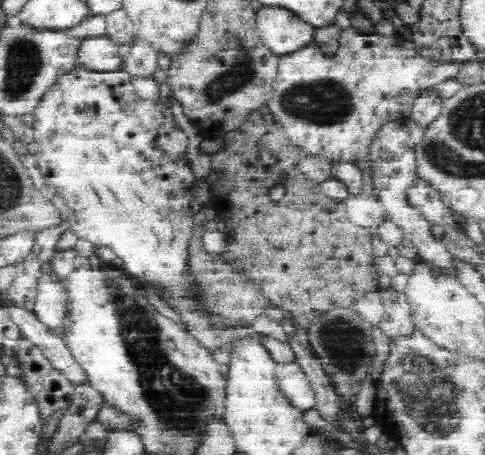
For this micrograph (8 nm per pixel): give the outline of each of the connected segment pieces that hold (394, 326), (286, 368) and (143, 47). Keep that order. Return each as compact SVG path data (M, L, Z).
M391 287L386 290L379 290L383 313L381 314L381 321L378 323L382 332L388 338L398 334L410 334L414 330L411 319L411 307L406 301L406 296L398 290Z
M277 363L275 373L278 388L291 405L300 410L310 410L315 406L315 394L298 363Z
M136 35L130 45L130 54L125 62L125 70L134 76L153 76L158 69L157 53L154 46Z

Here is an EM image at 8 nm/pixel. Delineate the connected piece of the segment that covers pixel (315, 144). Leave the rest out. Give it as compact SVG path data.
M354 28L344 30L339 38L339 46L334 55L324 55L316 46L312 46L309 49L302 48L290 54L282 55L279 58L277 66L277 76L274 80L273 95L270 100L266 102L270 106L270 110L274 112L274 116L278 118L282 128L284 128L284 134L288 136L290 143L296 144L300 149L304 148L305 155L307 156L322 156L330 162L351 162L354 163L354 159L358 161L364 161L366 158L366 145L369 143L370 138L373 137L374 132L377 128L388 121L400 121L406 123L411 114L414 101L427 91L430 91L434 86L437 86L440 82L446 80L456 79L458 72L462 70L462 66L465 62L446 61L436 62L432 59L423 58L414 49L412 40L406 40L402 35L396 34L396 36L389 38L381 36L375 32L360 32Z

